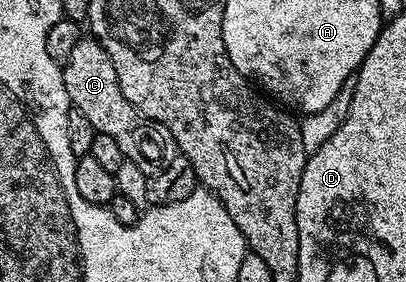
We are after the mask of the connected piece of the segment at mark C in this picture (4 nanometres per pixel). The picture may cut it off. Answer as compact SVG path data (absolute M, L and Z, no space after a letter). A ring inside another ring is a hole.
M80 38L77 46L73 46L73 54L69 54L66 64L62 65L65 90L71 99L71 106L81 110L85 118L95 127L96 132L109 134L121 146L124 157L148 174L161 171L177 155L175 139L164 124L156 120L148 120L139 115L137 109L121 94L121 86L117 82L117 70L113 70L113 62L109 54L94 38Z

